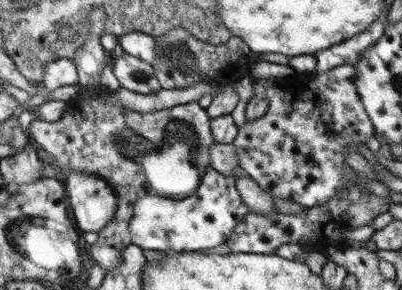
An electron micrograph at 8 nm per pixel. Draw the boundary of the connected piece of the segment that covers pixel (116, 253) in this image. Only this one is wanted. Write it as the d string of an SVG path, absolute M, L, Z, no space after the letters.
M98 86L92 89L93 96L80 101L69 101L65 111L56 122L34 119L27 127L27 137L36 147L47 152L60 166L77 170L80 174L100 177L106 181L117 198L115 213L110 222L97 232L97 240L90 245L90 258L101 266L105 274L121 261L121 248L131 243L127 229L133 204L138 198L148 195L162 198L183 199L195 192L205 170L211 168L209 146L215 143L209 129L210 117L197 101L178 104L148 113L138 113L104 101L107 90Z

